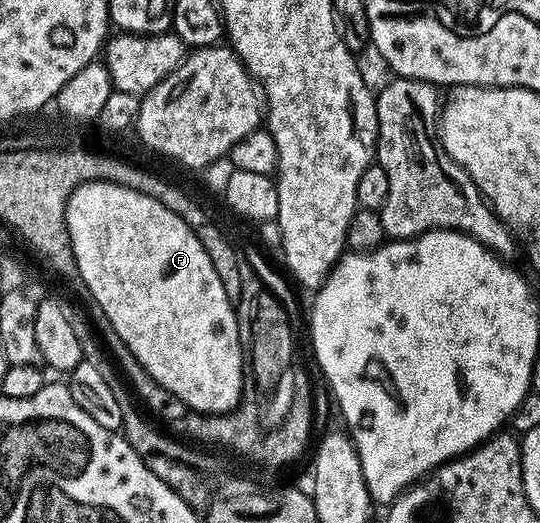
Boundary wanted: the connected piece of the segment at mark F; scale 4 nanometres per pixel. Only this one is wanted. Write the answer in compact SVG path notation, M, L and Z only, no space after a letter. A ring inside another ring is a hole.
M82 182L75 187L65 203L65 227L69 233L69 247L77 261L77 273L80 274L87 288L90 289L92 301L97 302L107 314L107 320L119 332L123 344L143 364L143 368L150 374L159 386L167 388L169 394L174 394L190 411L197 411L201 414L226 414L236 409L241 400L241 391L247 386L247 360L243 355L241 337L237 327L237 311L234 303L223 292L223 280L219 280L219 272L215 272L215 264L211 264L211 256L203 252L203 244L191 232L191 228L175 212L171 212L169 206L159 204L151 196L147 196L138 190L132 190L126 186L120 186L117 182Z

